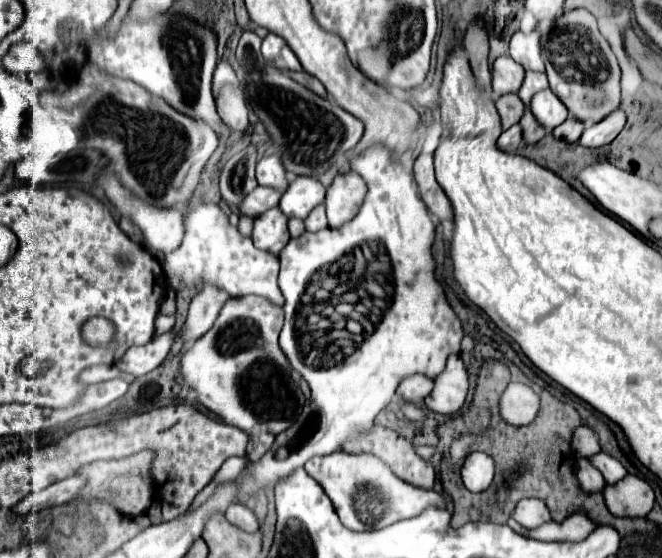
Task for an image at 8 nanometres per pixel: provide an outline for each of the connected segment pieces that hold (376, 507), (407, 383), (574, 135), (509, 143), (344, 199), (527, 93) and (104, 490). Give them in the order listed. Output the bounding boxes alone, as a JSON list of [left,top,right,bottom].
[[306,451,444,531],[396,375,434,403],[554,119,584,143],[498,125,522,153],[324,171,366,227],[518,71,548,105],[80,451,154,515]]

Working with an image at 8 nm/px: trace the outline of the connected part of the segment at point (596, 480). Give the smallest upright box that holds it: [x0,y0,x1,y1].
[576,459,606,491]

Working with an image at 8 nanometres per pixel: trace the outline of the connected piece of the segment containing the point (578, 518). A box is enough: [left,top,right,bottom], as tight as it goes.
[508,513,594,541]

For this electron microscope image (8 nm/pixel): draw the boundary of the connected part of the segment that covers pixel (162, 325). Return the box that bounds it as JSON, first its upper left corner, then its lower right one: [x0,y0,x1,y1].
[156,315,176,335]

